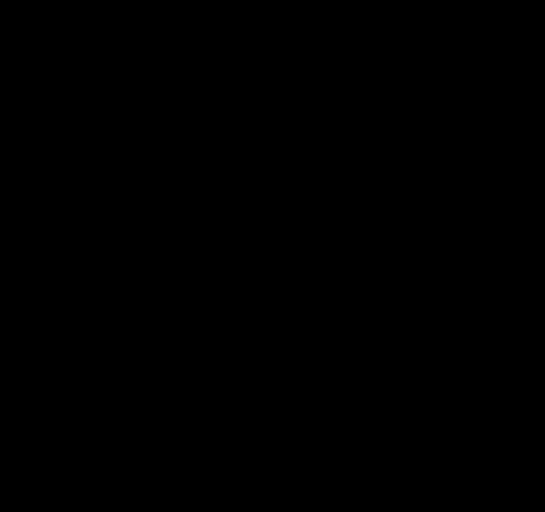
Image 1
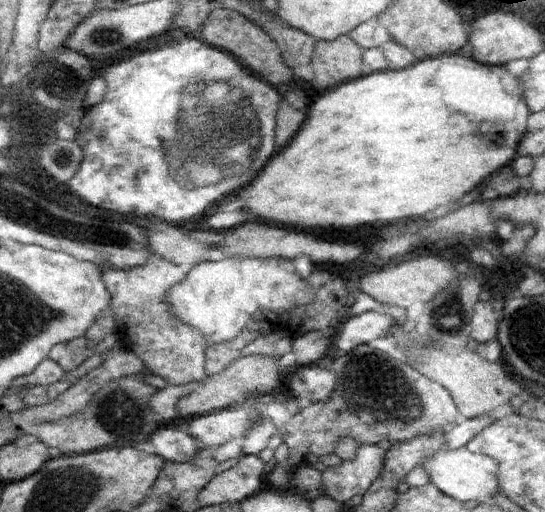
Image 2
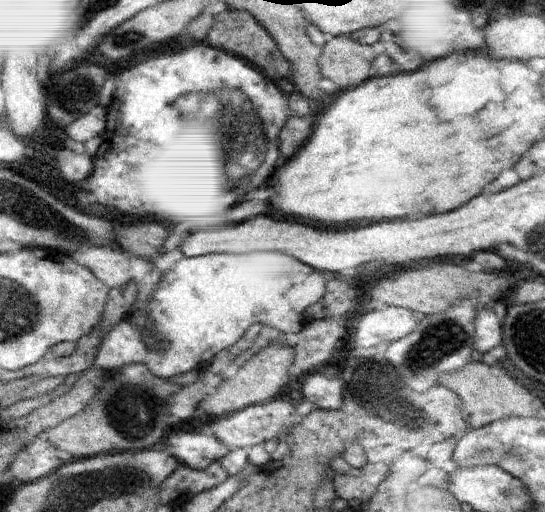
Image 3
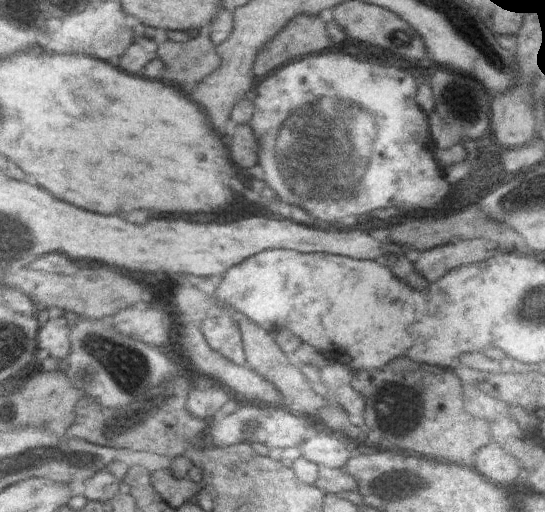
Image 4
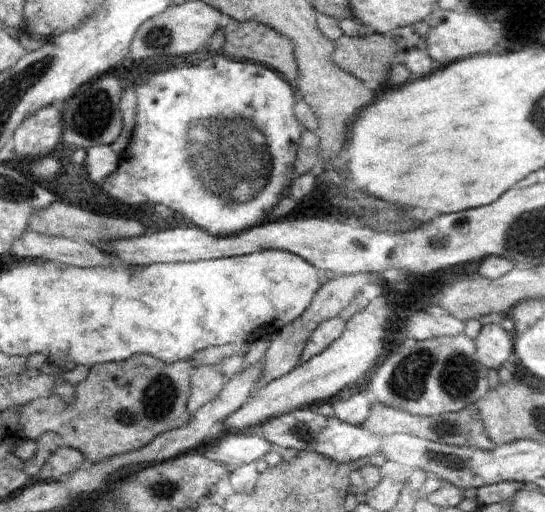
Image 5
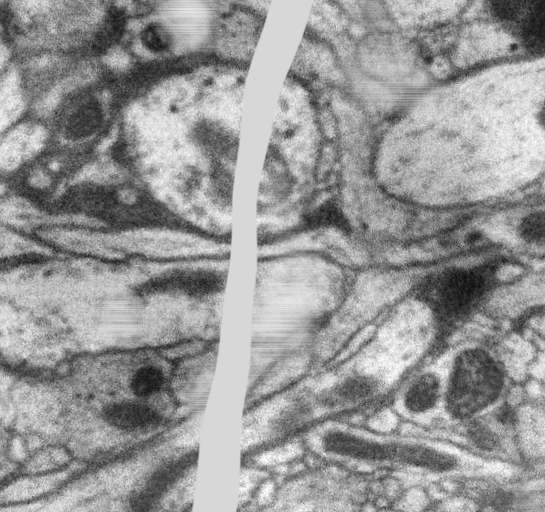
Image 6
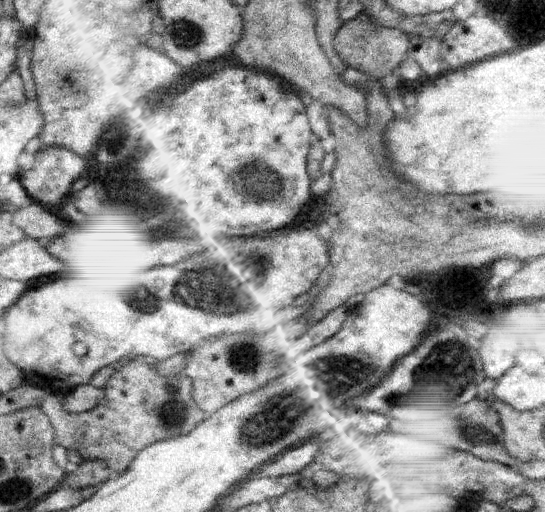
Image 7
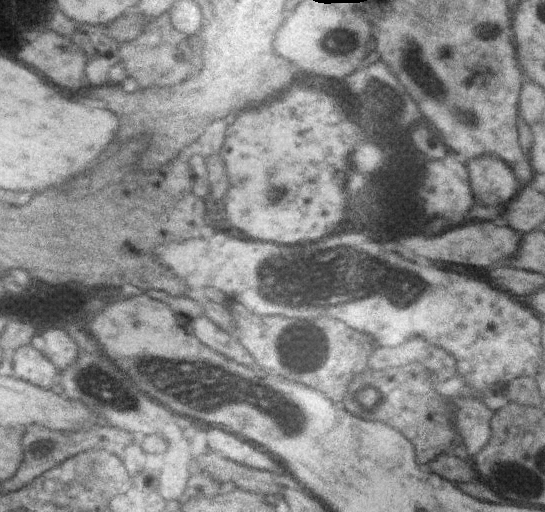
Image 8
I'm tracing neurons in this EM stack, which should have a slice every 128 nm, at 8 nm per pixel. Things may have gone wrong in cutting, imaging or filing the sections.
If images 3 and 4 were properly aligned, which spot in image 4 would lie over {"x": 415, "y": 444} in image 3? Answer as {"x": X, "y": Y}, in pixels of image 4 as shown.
{"x": 129, "y": 444}

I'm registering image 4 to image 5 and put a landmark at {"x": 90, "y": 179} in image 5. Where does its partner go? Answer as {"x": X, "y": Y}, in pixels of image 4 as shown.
{"x": 454, "y": 179}

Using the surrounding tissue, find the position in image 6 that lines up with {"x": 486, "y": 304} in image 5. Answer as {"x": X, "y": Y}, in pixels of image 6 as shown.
{"x": 499, "y": 306}

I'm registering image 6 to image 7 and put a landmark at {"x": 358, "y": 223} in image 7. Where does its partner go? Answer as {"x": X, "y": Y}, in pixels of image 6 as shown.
{"x": 377, "y": 234}

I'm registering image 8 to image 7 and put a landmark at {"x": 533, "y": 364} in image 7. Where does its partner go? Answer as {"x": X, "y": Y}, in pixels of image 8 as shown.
{"x": 6, "y": 372}

